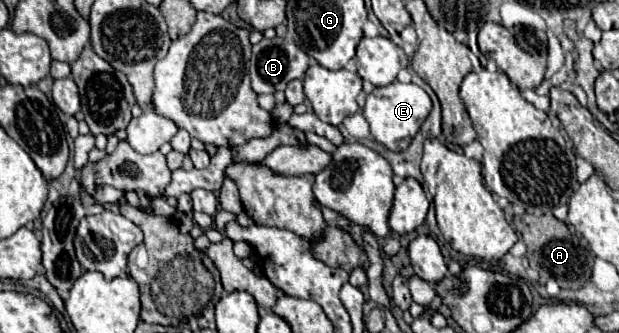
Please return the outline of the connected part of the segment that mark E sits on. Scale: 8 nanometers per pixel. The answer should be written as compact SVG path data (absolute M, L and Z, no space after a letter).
M394 81L386 87L376 87L366 97L364 117L368 119L370 133L378 143L386 145L390 151L402 151L414 139L416 131L422 127L422 123L428 117L430 109L432 109L432 101L430 101L428 93L422 87L418 87L414 83Z

